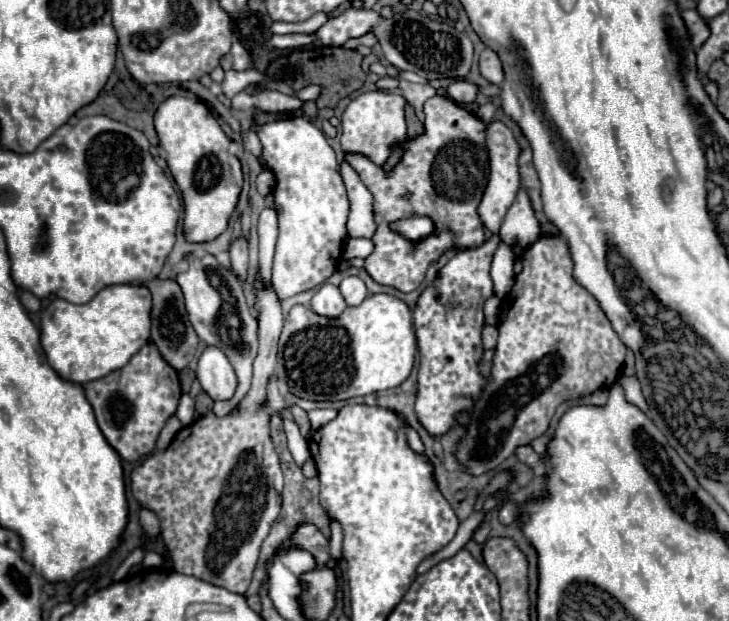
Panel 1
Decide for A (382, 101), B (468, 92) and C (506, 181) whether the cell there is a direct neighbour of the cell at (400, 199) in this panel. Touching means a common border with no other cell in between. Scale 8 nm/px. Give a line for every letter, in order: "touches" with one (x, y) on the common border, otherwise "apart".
A: touches (365, 156)
B: touches (454, 101)
C: touches (487, 177)

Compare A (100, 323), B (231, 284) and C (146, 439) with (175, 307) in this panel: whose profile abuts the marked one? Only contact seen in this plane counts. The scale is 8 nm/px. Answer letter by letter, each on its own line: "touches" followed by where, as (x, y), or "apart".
A: touches (150, 309)
B: touches (186, 310)
C: touches (162, 356)

